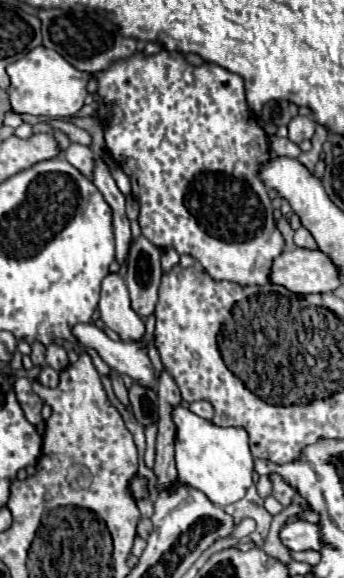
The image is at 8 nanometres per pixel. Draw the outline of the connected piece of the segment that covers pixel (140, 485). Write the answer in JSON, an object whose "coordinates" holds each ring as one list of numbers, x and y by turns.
{"coordinates":[[134,474,130,480,130,492,136,500,144,500,148,498,148,480,140,474]]}

